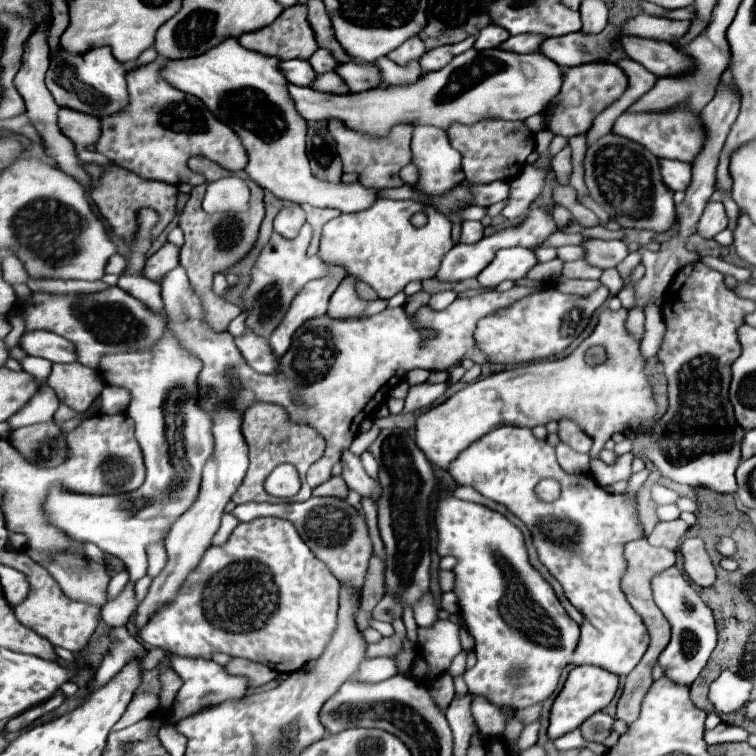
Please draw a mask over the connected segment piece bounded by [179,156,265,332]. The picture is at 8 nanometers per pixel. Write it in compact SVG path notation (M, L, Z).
M201 156L191 158L191 170L203 174L205 176L205 184L195 186L191 190L189 200L187 200L187 204L185 204L185 208L183 208L181 216L179 216L179 226L185 232L185 244L181 248L181 258L183 258L183 268L187 270L187 276L191 280L191 288L197 292L197 296L201 300L201 308L205 312L205 322L213 330L222 332L227 330L231 320L241 314L241 308L235 304L231 304L231 302L223 302L219 296L215 296L211 292L213 274L217 274L217 272L229 272L231 268L237 266L237 262L245 260L247 254L253 250L253 246L257 242L257 236L259 236L259 226L261 226L263 216L265 216L265 210L263 210L263 188L259 184L255 184L253 180L245 178L247 186L251 190L251 200L249 200L249 210L241 218L233 216L233 214L207 214L201 208L201 200L205 196L207 184L211 184L213 180L219 180L223 176L229 176L231 172L225 170L225 168L221 168L215 162L207 160L207 158L201 158Z

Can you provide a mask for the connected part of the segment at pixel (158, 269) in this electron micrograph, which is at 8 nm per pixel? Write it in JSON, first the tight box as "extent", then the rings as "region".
{"extent":[145,242,179,282],"region":[[[167,242],[163,248],[159,248],[153,256],[145,262],[145,276],[159,282],[169,270],[173,270],[179,264],[179,248],[171,242]]]}

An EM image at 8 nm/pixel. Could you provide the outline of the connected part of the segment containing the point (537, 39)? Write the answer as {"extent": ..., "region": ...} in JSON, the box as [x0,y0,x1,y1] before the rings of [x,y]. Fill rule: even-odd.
{"extent":[497,34,545,52],"region":[[[519,34],[519,36],[509,36],[503,44],[499,44],[497,48],[505,48],[509,52],[537,52],[539,44],[545,40],[545,36],[537,36],[537,34]]]}

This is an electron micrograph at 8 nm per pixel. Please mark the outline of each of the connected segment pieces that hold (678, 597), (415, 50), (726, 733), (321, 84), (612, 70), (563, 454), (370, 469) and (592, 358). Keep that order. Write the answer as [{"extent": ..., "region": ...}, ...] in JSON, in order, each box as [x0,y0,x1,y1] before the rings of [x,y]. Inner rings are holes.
[{"extent":[653,566,717,686],"region":[[[675,566],[653,578],[653,598],[663,616],[667,618],[667,622],[671,624],[671,640],[659,656],[663,674],[673,682],[689,686],[699,676],[715,648],[717,632],[713,614],[699,598],[699,594],[691,588],[691,584],[685,580],[681,570],[677,570]]]},{"extent":[387,36,425,64],"region":[[[411,36],[411,40],[405,40],[399,48],[395,48],[391,54],[387,54],[389,60],[395,64],[407,64],[411,60],[419,60],[419,56],[425,52],[423,42],[417,36]]]},{"extent":[705,722,749,744],"region":[[[721,722],[719,728],[715,730],[707,730],[705,732],[705,742],[707,744],[723,744],[723,742],[747,742],[749,732],[741,726],[733,726]]]},{"extent":[311,72,347,94],"region":[[[325,72],[325,74],[317,74],[315,80],[311,82],[311,88],[319,90],[319,92],[329,92],[329,94],[347,94],[347,86],[345,82],[335,76],[335,72]]]},{"extent":[545,62,627,138],"region":[[[589,62],[581,66],[563,68],[563,84],[559,94],[547,104],[545,110],[545,126],[553,134],[561,134],[565,138],[583,134],[591,128],[597,112],[615,102],[627,88],[625,72],[611,62]]]},{"extent":[555,442,589,474],"region":[[[559,442],[555,450],[557,450],[557,462],[561,464],[561,468],[565,472],[579,474],[579,472],[589,470],[589,454],[577,454],[575,450],[567,448],[567,444],[563,444],[563,442]]]},{"extent":[361,452,379,478],"region":[[[363,452],[363,454],[361,454],[361,462],[363,462],[365,472],[367,472],[371,478],[377,478],[377,474],[379,474],[377,462],[375,462],[375,458],[373,458],[369,452]]]},{"extent":[585,346,607,364],"region":[[[593,346],[593,348],[587,350],[585,360],[587,360],[587,364],[601,364],[601,362],[607,360],[607,350],[599,348],[599,346]]]}]

